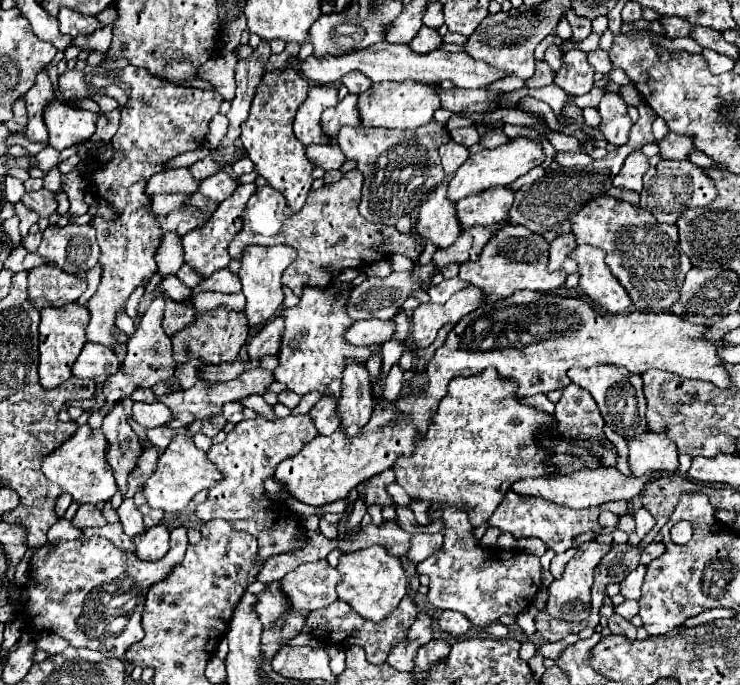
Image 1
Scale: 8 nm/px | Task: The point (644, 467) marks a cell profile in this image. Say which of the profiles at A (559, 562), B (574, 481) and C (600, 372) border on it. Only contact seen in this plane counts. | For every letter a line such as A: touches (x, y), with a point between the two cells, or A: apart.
A: apart
B: touches (646, 474)
C: touches (638, 435)

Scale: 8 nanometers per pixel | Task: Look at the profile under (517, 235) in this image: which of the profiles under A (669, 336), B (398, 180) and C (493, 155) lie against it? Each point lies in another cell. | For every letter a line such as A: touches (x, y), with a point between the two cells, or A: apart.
A: touches (518, 290)
B: apart
C: apart

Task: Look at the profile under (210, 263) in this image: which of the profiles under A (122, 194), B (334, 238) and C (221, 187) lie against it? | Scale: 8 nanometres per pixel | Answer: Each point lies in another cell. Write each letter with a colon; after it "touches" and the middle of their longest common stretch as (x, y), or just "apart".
A: touches (203, 225)
B: touches (242, 224)
C: touches (229, 196)

